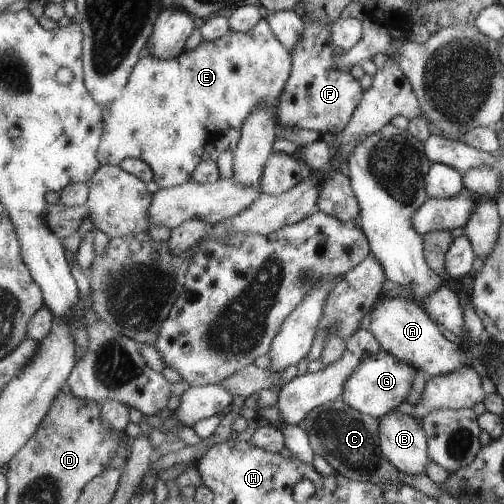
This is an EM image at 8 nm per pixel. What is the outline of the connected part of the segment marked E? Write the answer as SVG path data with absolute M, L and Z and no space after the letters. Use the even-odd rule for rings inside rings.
M261 19L261 22L257 24L253 30L249 30L249 32L235 32L235 30L231 29L225 36L217 40L213 40L213 42L204 41L201 45L197 46L195 50L185 50L181 55L169 60L159 60L149 54L139 60L135 66L130 80L123 90L123 94L121 94L115 102L111 102L109 106L104 107L103 136L101 136L101 144L99 144L97 158L99 158L99 162L101 162L102 165L119 165L123 160L129 157L147 161L147 164L150 164L151 168L154 169L154 182L161 189L185 184L193 179L195 169L202 163L201 160L203 160L203 154L205 154L205 146L207 146L207 142L209 142L209 136L213 136L213 133L227 132L227 126L241 130L243 122L247 120L247 116L249 116L255 108L269 106L269 108L275 108L277 110L277 104L279 104L283 90L285 90L285 84L287 84L287 80L290 79L291 72L293 72L293 66L292 51L279 40L278 36L273 32L271 25L267 22L267 19ZM213 120L215 120L215 124L219 124L219 128L215 128L215 132L211 132L211 124L209 124L209 122L213 122Z

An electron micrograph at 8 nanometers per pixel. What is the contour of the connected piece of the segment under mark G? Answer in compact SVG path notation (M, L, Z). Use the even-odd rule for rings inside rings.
M382 348L381 352L369 356L355 368L351 378L345 383L345 392L343 392L341 398L351 408L379 418L387 412L391 412L391 410L396 410L397 406L405 402L417 371L415 366L403 362L400 358Z

